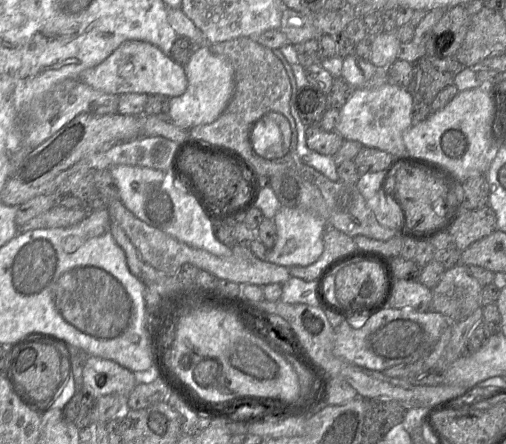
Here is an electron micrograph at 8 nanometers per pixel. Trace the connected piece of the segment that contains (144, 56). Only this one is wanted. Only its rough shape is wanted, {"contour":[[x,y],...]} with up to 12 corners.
{"contour":[[124,41],[78,79],[109,94],[181,96],[184,66]]}

